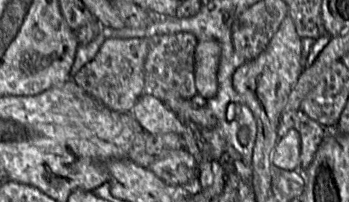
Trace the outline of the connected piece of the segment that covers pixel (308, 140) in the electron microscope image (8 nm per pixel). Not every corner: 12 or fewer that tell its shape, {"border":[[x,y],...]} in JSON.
{"border":[[298,109],[282,113],[279,137],[301,139],[300,165],[311,164],[326,128]]}

